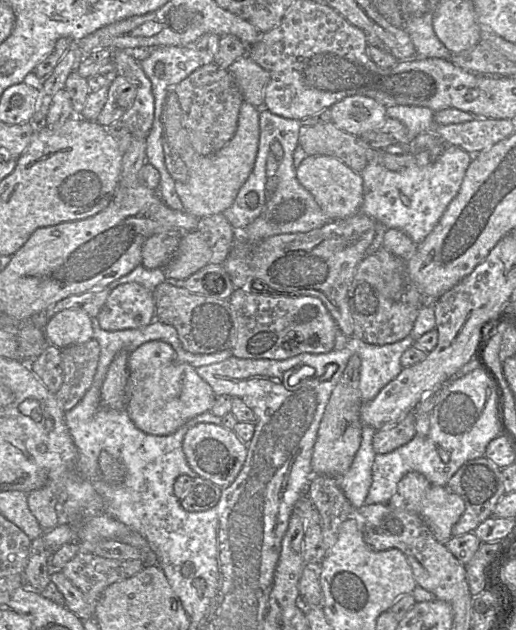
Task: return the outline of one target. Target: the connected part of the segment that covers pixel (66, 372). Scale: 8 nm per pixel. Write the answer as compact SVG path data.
M94 338L62 349L63 383L56 398L64 412L71 410L92 385L100 345Z

